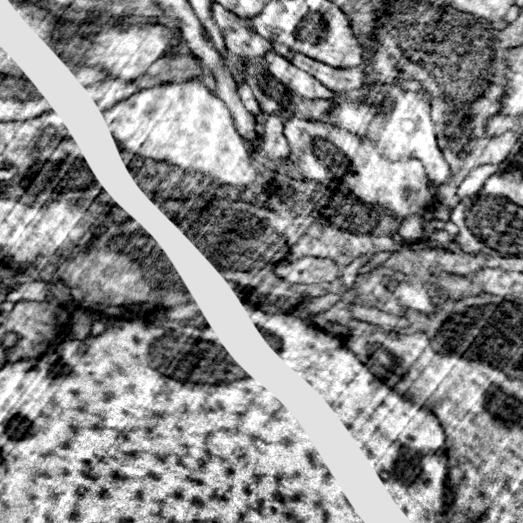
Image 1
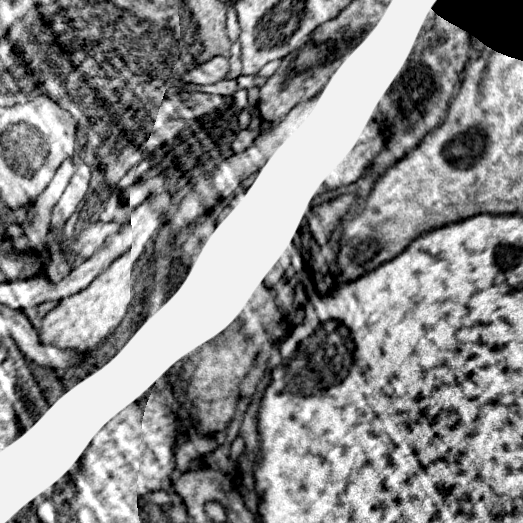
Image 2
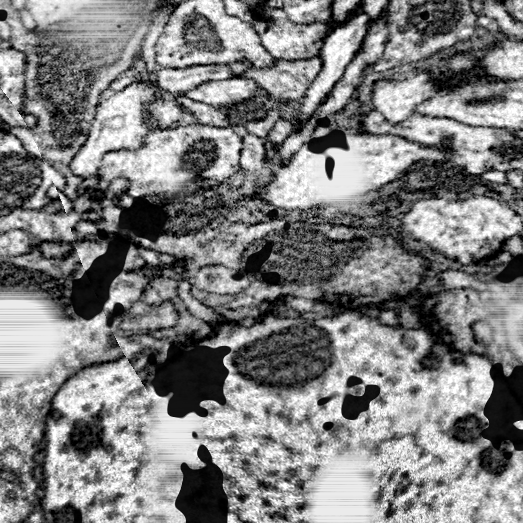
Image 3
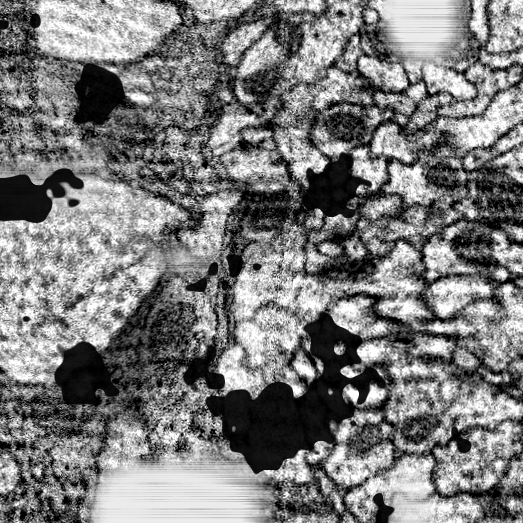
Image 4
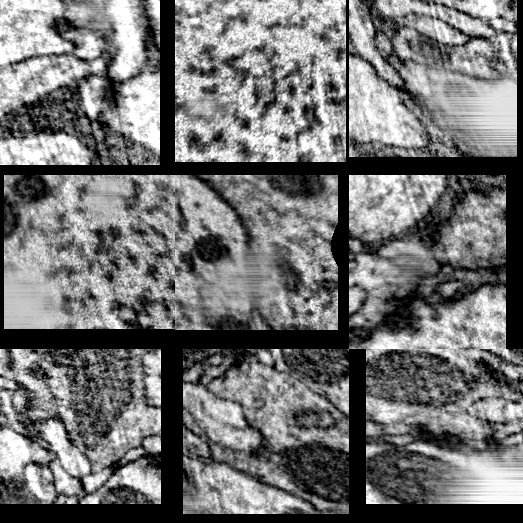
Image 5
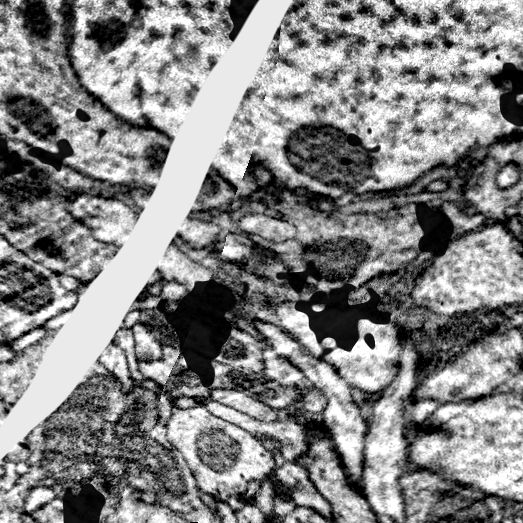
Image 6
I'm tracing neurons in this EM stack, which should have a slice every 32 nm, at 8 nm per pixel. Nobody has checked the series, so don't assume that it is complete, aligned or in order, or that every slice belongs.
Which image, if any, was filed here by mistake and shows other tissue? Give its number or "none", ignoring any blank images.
4

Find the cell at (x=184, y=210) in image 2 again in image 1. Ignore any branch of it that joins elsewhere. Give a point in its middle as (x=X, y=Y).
(x=411, y=293)

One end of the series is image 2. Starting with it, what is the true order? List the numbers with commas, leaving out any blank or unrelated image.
2, 6, 5, 3, 1

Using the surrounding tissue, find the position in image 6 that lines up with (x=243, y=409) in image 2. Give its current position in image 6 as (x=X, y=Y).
(x=404, y=198)

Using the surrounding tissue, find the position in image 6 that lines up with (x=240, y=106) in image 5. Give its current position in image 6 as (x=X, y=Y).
(x=317, y=0)

